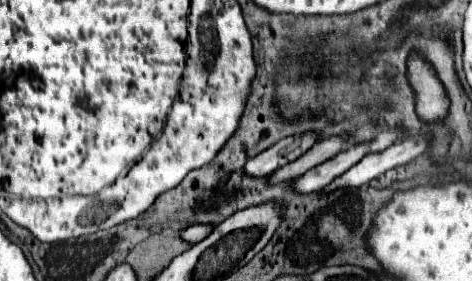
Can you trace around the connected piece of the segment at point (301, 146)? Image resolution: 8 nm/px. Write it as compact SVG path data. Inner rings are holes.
M316 132L288 136L288 138L280 140L280 142L276 142L274 146L270 146L268 150L260 152L258 156L250 158L248 164L244 166L246 168L246 174L250 174L250 176L266 176L266 174L272 174L274 170L282 168L284 164L296 160L306 150L310 150L316 140L318 140L318 134Z

